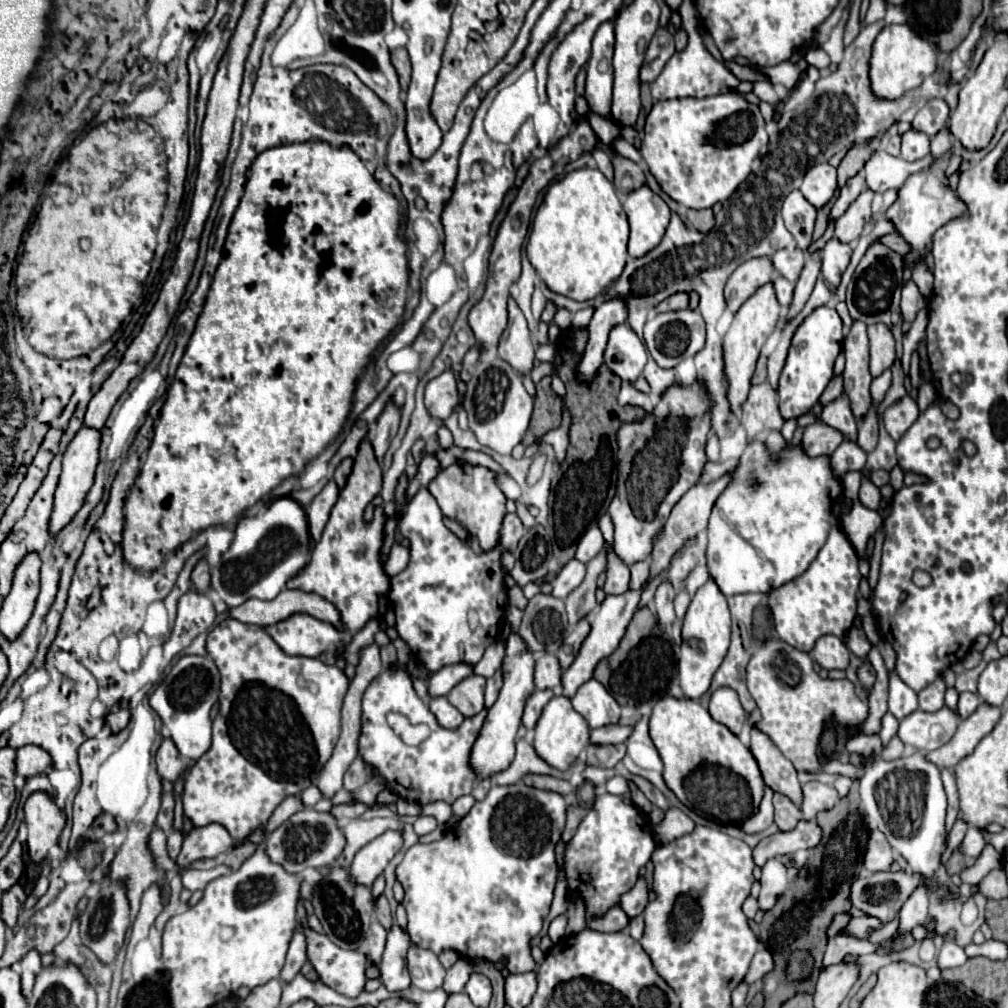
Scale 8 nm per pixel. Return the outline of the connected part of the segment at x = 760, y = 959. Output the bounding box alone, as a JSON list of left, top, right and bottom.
[744,948,774,984]

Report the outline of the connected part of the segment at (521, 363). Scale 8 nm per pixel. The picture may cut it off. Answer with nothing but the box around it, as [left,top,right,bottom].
[498,298,534,374]

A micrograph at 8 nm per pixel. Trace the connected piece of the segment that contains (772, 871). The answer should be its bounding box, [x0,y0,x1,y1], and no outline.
[758,858,790,912]

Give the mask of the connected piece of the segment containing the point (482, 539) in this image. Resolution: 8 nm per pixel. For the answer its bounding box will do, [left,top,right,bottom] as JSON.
[428,462,508,552]

